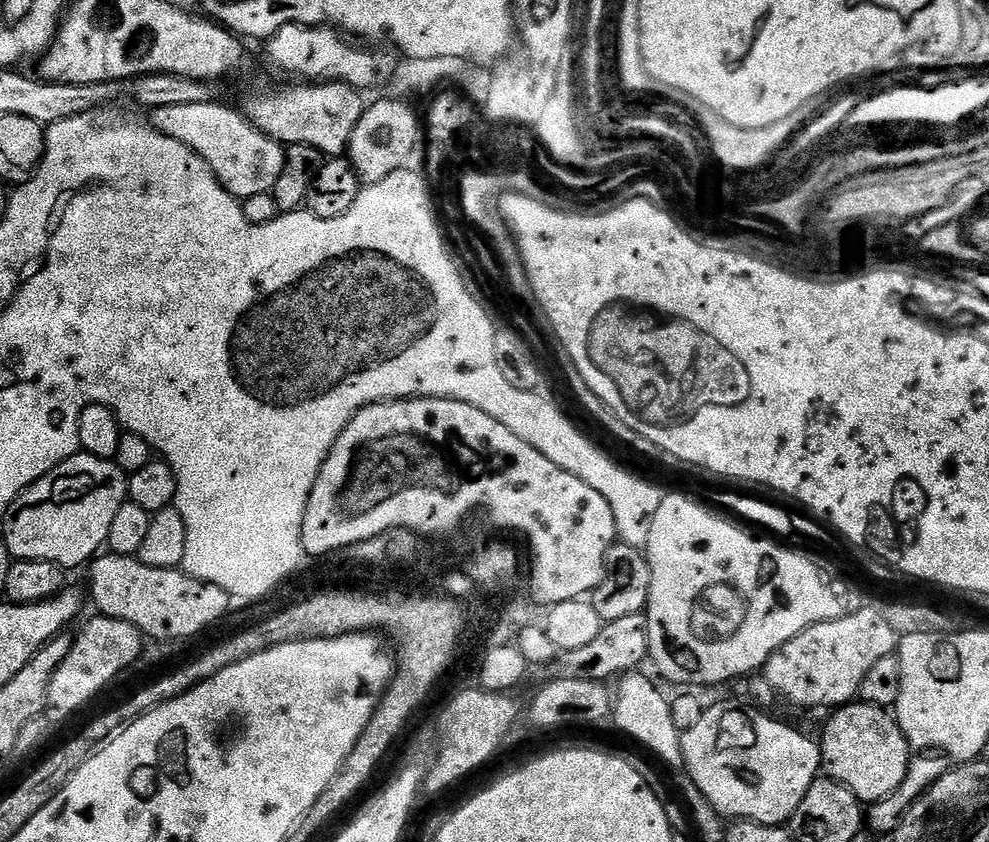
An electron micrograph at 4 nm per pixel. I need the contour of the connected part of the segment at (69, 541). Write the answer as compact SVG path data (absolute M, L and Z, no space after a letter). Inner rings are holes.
M74 455L54 470L50 470L50 474L38 478L38 482L31 484L12 503L8 513L2 517L4 524L2 542L8 547L9 557L13 561L37 560L56 564L65 570L80 567L83 569L107 545L114 514L118 514L118 506L122 506L127 500L128 476L117 464L97 456Z

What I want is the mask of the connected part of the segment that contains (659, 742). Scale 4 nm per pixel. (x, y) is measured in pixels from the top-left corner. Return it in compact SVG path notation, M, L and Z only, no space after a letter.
M643 671L626 672L619 677L620 692L615 693L614 707L611 719L616 720L616 728L625 732L632 740L637 740L644 748L657 752L668 764L683 765L682 750L680 749L679 730L674 726L672 705L669 697L660 693L660 688L648 676L643 676Z

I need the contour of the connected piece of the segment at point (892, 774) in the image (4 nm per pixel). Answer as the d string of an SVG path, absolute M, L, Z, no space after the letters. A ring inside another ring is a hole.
M853 702L835 709L829 716L832 717L825 722L824 733L818 736L823 775L849 788L864 806L894 794L906 778L913 754L895 715L887 708Z

